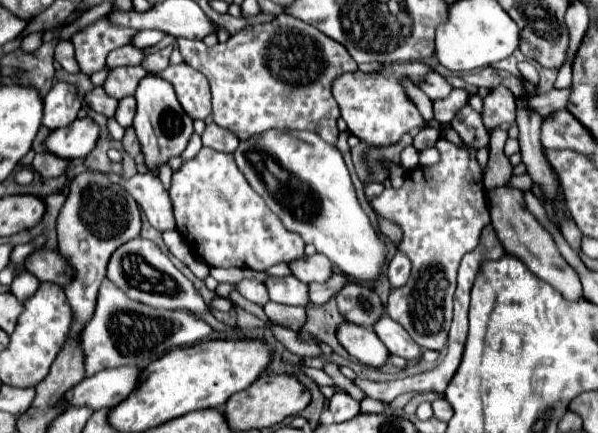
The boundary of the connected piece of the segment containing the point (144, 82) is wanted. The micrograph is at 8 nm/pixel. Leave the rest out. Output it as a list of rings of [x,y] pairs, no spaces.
[[[149,73],[139,81],[139,87],[135,91],[137,99],[137,113],[135,113],[135,133],[141,141],[143,153],[145,153],[145,165],[151,169],[153,175],[157,175],[157,167],[173,155],[181,155],[183,149],[189,143],[189,137],[193,133],[193,119],[183,111],[181,103],[177,101],[175,89],[165,81],[159,79],[159,75]]]

